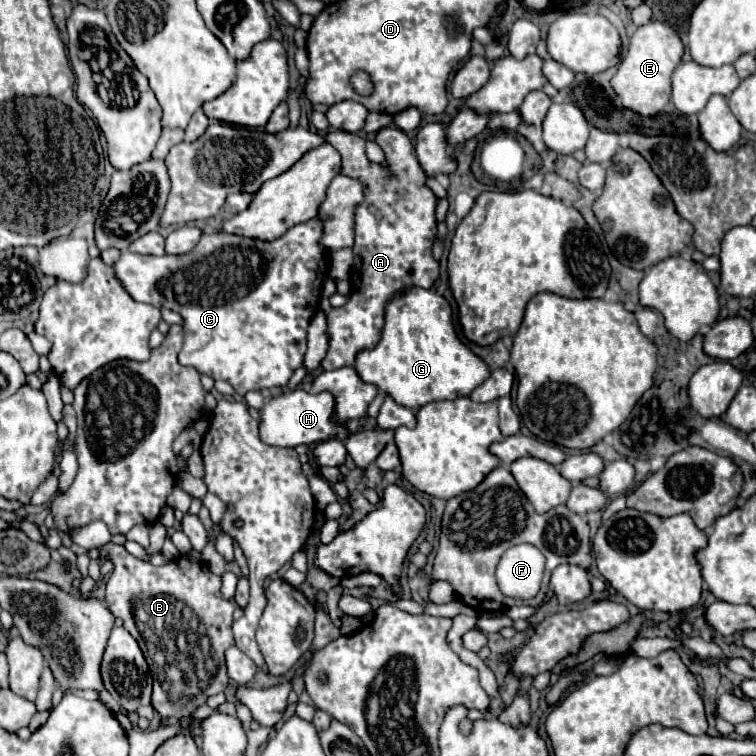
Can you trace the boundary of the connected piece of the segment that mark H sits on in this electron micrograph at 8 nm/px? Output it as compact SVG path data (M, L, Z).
M292 390L280 396L274 396L266 406L260 410L262 422L260 422L260 440L264 440L270 446L286 446L286 448L296 448L300 444L316 444L328 438L338 438L346 440L348 438L348 428L344 422L338 422L334 418L334 408L336 400L330 392L320 392L320 394L310 394L304 390Z

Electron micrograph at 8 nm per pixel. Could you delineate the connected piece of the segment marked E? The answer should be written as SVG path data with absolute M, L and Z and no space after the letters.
M648 22L640 26L628 44L628 54L618 66L612 78L612 88L616 92L613 104L616 108L634 110L642 116L654 116L670 102L670 76L680 64L684 46L674 28L662 22Z

